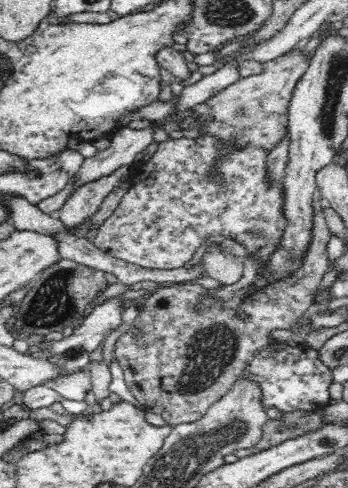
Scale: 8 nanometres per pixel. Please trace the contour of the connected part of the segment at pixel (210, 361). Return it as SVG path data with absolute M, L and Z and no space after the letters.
M315 210L311 246L302 266L294 274L272 282L266 288L260 288L260 292L242 300L239 308L245 318L238 317L237 311L233 309L226 309L231 298L212 298L212 304L205 306L203 300L209 295L209 290L202 285L181 283L172 287L160 287L155 293L146 296L140 302L143 309L131 328L115 342L113 354L122 367L126 386L132 396L146 410L160 414L170 427L200 420L207 413L208 407L224 396L242 376L243 370L255 357L255 352L274 343L268 334L292 328L308 312L308 308L314 303L313 296L321 278L329 267L326 244L330 235L321 210Z

